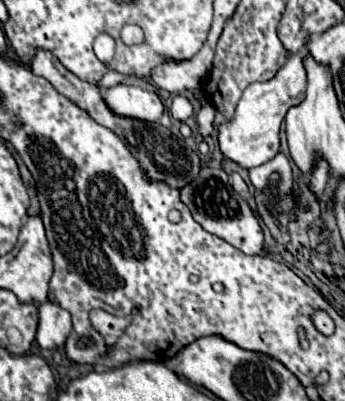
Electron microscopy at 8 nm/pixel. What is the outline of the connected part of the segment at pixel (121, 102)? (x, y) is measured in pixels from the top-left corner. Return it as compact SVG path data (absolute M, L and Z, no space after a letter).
M118 84L104 92L104 102L116 116L160 122L164 106L156 92L144 90L134 84Z

